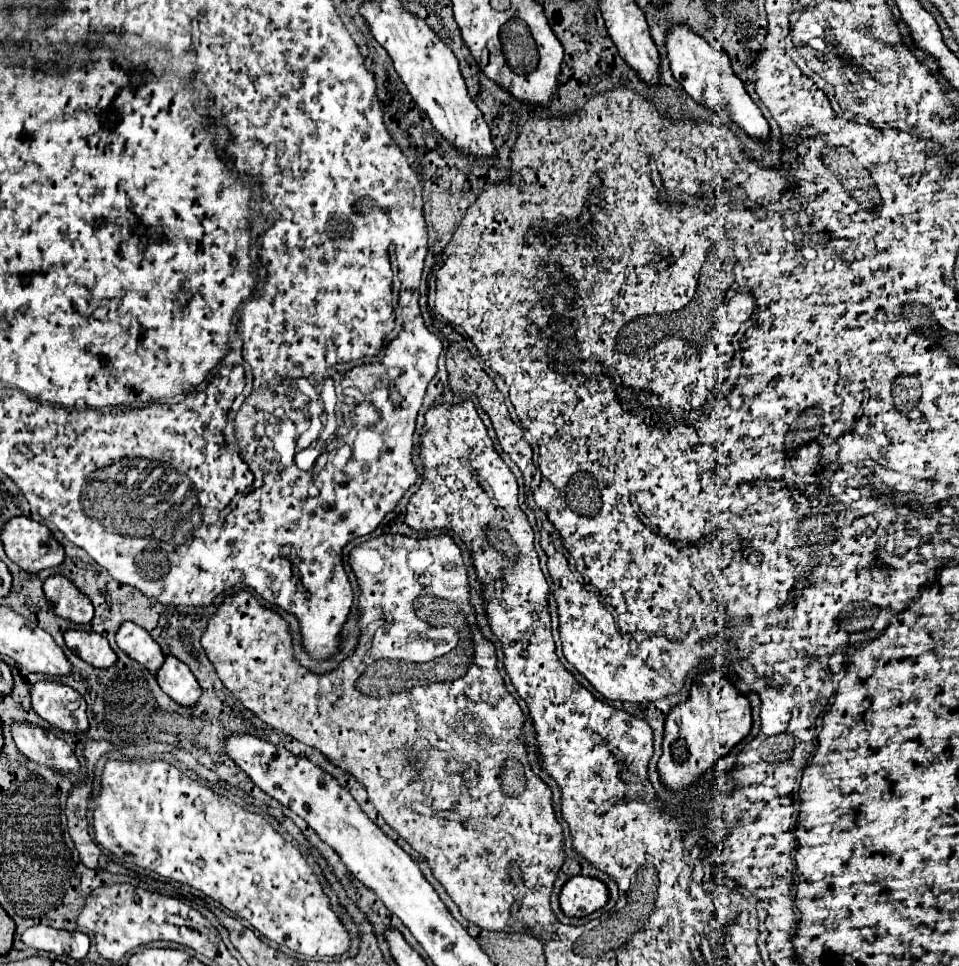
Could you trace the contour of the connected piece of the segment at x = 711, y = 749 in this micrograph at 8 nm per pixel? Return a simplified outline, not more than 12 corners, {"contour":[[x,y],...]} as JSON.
{"contour":[[718,670],[670,710],[660,782],[698,782],[752,728]]}

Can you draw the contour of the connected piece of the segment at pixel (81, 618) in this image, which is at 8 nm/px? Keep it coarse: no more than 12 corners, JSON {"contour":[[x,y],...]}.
{"contour":[[50,576],[44,594],[52,610],[90,624],[92,604],[68,578]]}

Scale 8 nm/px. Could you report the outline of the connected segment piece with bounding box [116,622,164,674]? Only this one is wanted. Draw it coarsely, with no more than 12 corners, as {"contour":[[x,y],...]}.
{"contour":[[124,622],[116,644],[152,674],[164,664],[160,646],[144,628]]}

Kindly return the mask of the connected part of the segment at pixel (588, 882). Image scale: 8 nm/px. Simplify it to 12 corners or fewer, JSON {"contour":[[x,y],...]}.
{"contour":[[590,876],[570,878],[560,892],[566,916],[606,906],[610,890]]}

